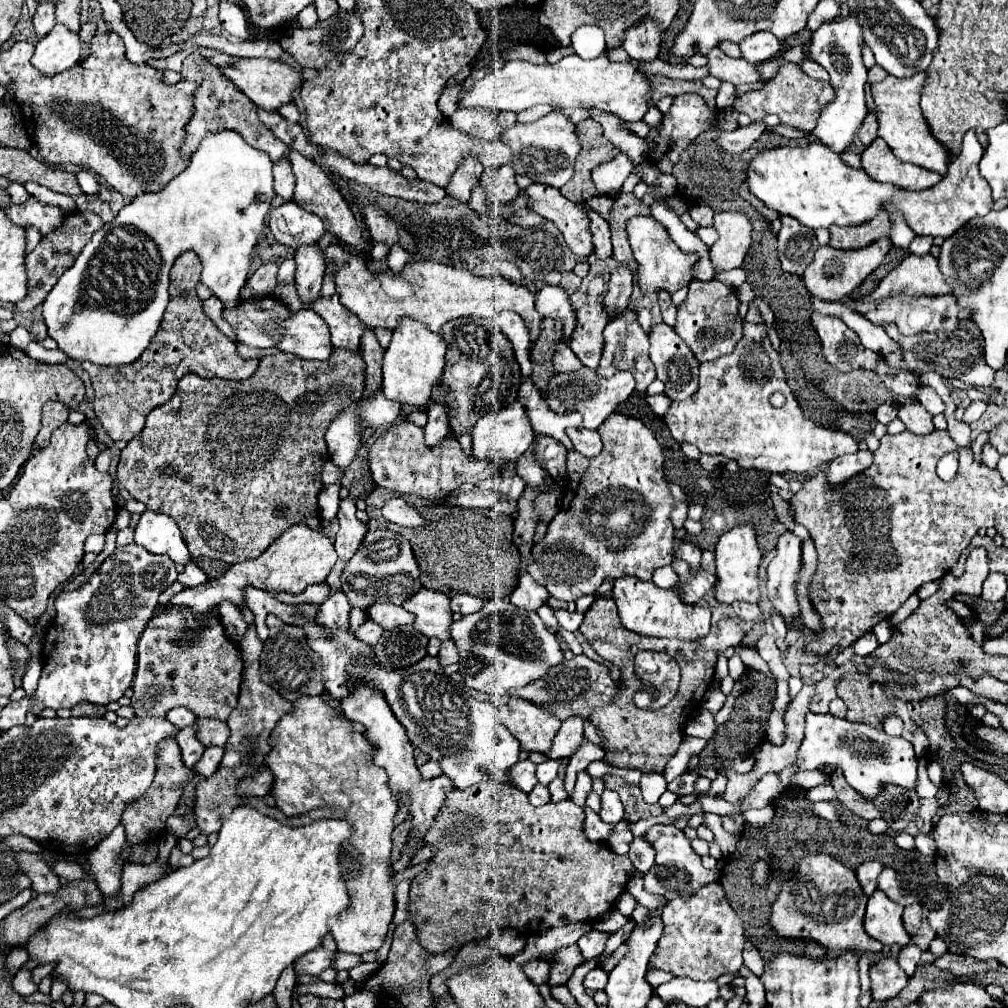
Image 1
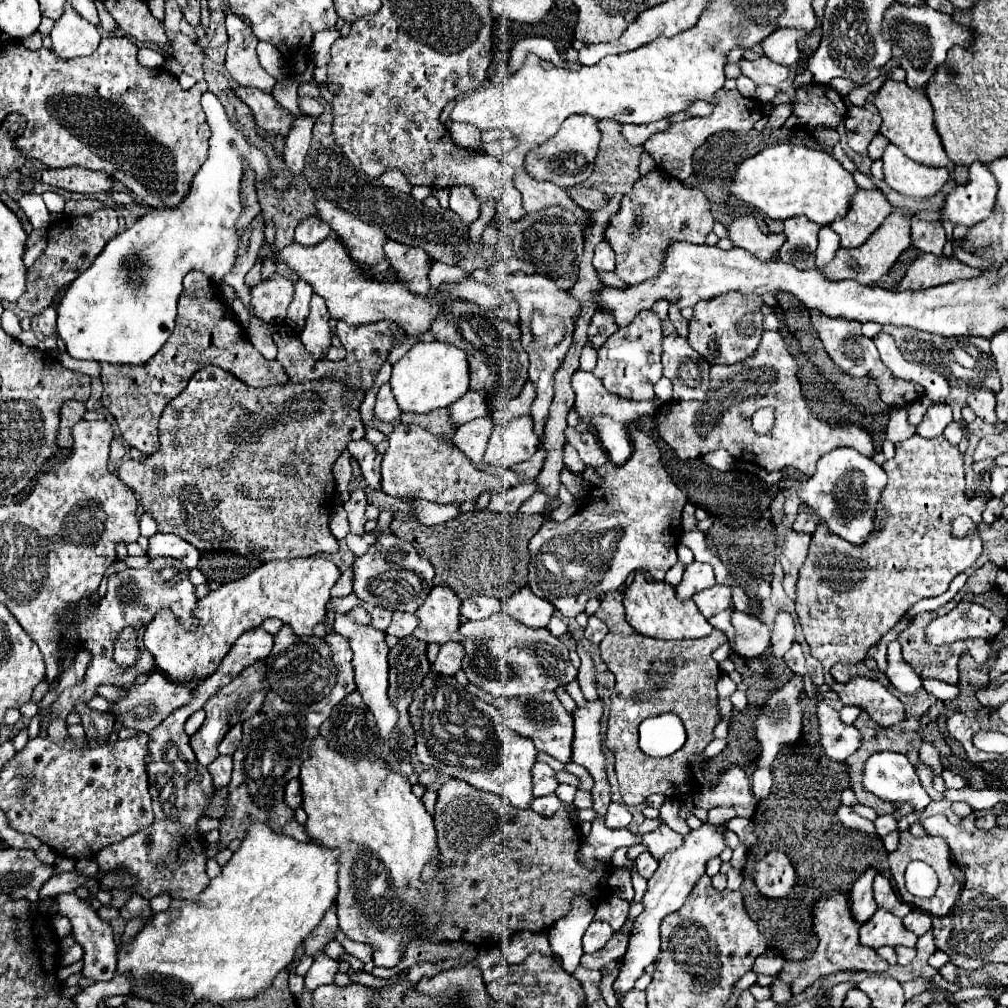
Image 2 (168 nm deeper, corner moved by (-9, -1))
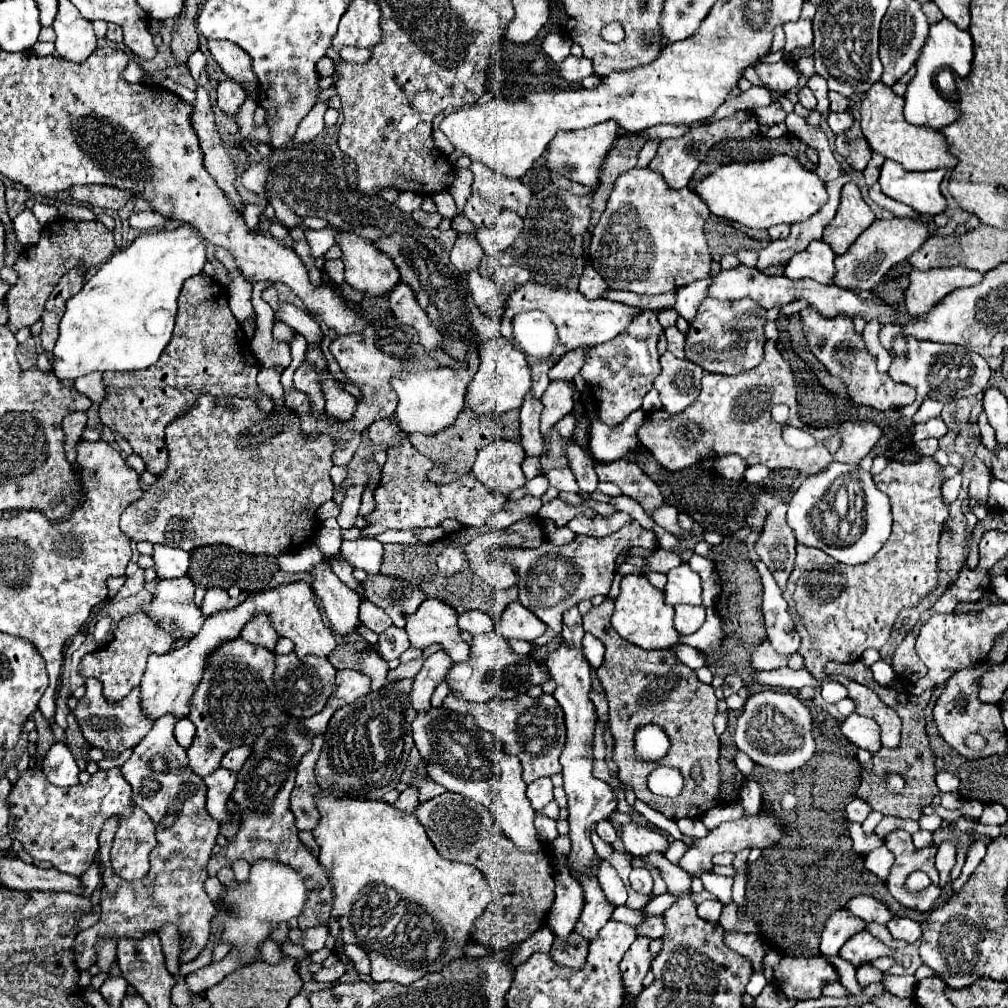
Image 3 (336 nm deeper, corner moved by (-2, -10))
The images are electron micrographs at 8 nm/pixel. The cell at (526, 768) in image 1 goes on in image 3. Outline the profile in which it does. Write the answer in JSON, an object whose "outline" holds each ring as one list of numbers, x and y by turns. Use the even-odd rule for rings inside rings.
{"outline":[[538,778,532,784,528,784,528,798,532,802,534,810,542,810,554,796,552,796,552,782,550,778]]}

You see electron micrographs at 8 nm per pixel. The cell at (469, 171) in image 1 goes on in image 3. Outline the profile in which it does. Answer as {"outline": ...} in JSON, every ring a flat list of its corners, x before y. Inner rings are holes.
{"outline":[[466,232,456,234,456,242,450,252,450,260,460,272,466,274,468,270,478,268,482,256,484,256,484,250,480,248,474,234,466,234]]}

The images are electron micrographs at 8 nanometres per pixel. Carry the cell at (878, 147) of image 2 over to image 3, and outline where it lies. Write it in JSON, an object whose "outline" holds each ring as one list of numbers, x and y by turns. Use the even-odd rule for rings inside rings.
{"outline":[[872,154,870,162,868,162,866,170,864,170,864,178,866,178,866,184,868,184,868,186,872,186,872,184,878,180,878,176,880,176,880,168,882,168,882,162,884,162,884,160,886,160,884,156]]}

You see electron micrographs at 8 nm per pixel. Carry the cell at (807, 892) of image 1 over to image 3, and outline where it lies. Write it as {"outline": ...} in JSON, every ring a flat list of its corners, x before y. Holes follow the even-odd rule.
{"outline":[[822,954,808,958,783,956,780,966,774,968,774,980,790,1000,808,1000,820,998,824,986,840,982,840,974]]}

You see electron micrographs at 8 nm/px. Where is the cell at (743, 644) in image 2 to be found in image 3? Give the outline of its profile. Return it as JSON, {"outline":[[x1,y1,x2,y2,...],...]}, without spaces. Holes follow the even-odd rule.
{"outline":[[764,640,760,646,754,648,754,652,750,656,750,664,756,670,776,670,776,668,786,666,788,664,788,658,776,654,774,648,770,646,770,642]]}

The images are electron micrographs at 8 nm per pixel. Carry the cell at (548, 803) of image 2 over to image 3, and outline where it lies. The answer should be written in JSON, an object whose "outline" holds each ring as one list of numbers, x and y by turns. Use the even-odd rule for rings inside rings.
{"outline":[[536,812,534,828,536,828,536,832,538,832,538,838,542,838,542,842,552,842,552,840,558,836,556,820,554,820,554,818,548,818,548,816,540,814,540,812]]}

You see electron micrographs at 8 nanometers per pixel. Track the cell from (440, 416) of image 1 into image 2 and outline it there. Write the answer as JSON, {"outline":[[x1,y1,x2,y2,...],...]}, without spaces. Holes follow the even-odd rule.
{"outline":[[469,389,459,401,449,405,449,411,451,411,451,421,455,425,463,425,463,423,469,423,469,421,477,419,479,415,481,417,489,415,491,407,489,407,489,401,487,401,483,391]]}

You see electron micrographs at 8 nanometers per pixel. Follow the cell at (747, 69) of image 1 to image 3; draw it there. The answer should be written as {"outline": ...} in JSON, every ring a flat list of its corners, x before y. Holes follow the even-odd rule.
{"outline":[[780,60,776,64,758,64,756,72,758,72,760,80,764,82,764,86,778,94,784,94,784,92,796,88,798,78,800,78,798,72,794,70,794,66,784,60]]}

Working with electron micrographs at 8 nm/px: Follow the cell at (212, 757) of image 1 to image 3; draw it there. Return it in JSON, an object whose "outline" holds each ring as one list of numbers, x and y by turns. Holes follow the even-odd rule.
{"outline":[[218,768,212,774,204,778,208,786,208,804,206,810,208,814,218,820,218,822,228,822,228,810,226,810,226,800,230,798,230,792,234,790,234,772,226,768]]}

